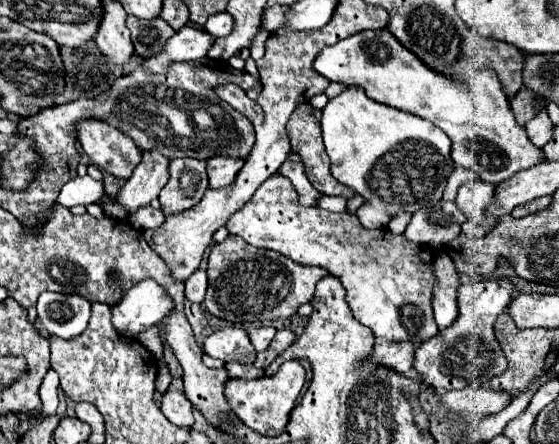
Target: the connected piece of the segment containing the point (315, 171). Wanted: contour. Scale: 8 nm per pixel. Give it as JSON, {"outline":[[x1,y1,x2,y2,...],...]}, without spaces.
{"outline":[[303,102,303,106,295,108,295,112,291,114,291,118,287,122,287,136,289,136,289,142,291,142,291,152,295,152,303,160,305,174,307,174,309,182,315,186,315,190,319,190,321,194,327,194,327,196,351,198,353,190,343,186,341,182,337,182,329,172,329,158,325,154,325,146,323,146,323,140,321,140,319,120,321,120,321,110,315,110,311,104]]}

